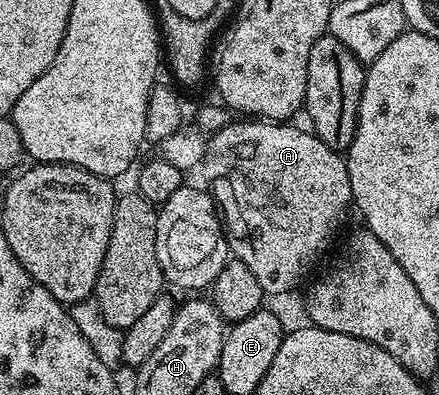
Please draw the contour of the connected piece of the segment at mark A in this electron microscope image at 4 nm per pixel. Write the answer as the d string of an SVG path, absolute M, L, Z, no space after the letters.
M245 118L240 121L242 124L230 122L218 132L212 133L208 137L205 146L205 159L203 169L209 175L208 187L211 189L211 195L216 204L220 219L223 221L226 242L229 244L230 253L251 274L255 274L255 279L259 281L262 293L266 297L281 296L284 292L289 292L313 267L317 264L317 259L325 252L325 247L329 244L329 239L337 232L337 227L341 224L341 219L345 216L345 211L351 208L353 204L353 195L351 194L351 178L347 174L345 165L345 156L338 149L327 146L312 131L304 132L301 128L296 128L293 122L266 122L260 118Z

